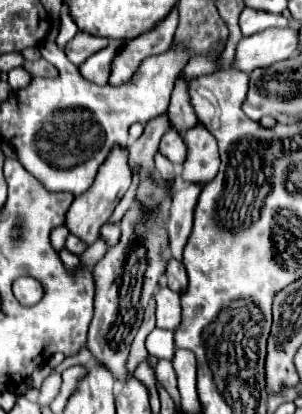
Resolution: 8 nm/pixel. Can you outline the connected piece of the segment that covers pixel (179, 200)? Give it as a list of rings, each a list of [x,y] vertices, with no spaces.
[[[182,185],[174,191],[172,203],[170,203],[170,217],[168,217],[168,241],[170,241],[170,253],[174,259],[182,261],[182,251],[188,241],[190,229],[192,229],[192,213],[196,199],[200,195],[200,185]]]

